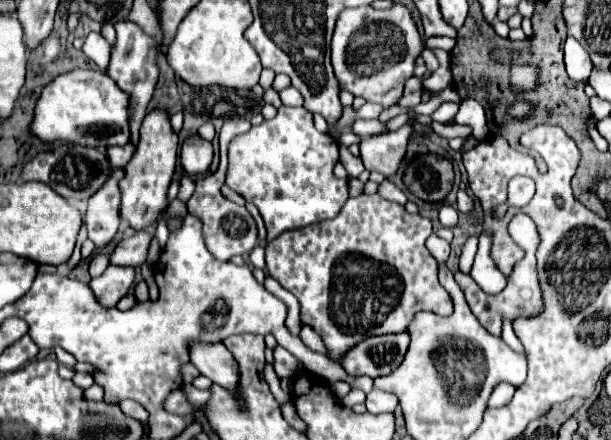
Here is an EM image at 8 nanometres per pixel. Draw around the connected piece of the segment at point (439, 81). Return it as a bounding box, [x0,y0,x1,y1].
[423,48,452,92]

